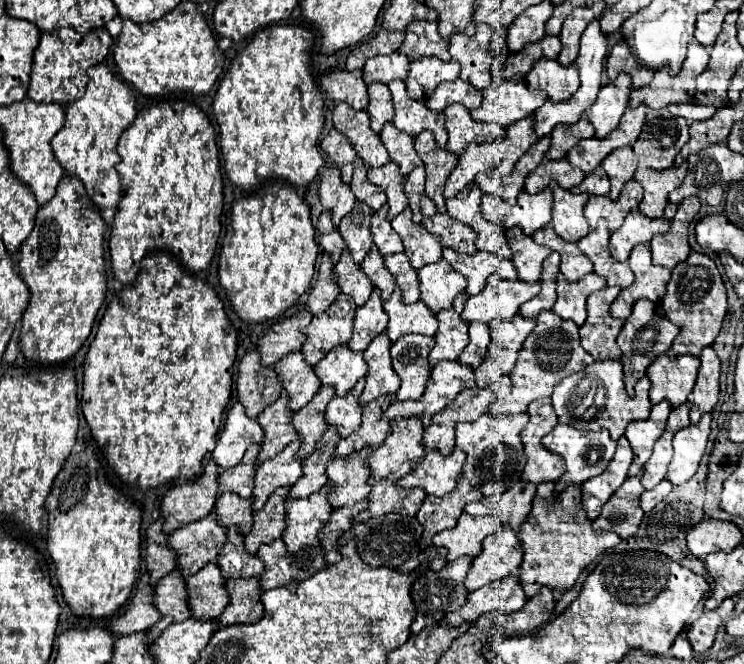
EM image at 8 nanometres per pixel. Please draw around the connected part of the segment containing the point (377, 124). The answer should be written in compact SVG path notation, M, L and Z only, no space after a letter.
M373 82L369 84L369 108L367 108L369 116L371 116L371 128L379 134L383 124L389 122L393 118L393 106L391 106L391 92L387 86L383 86L381 82Z

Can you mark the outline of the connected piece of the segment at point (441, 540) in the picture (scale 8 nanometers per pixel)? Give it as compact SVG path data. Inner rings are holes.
M467 512L461 514L459 522L451 530L443 530L433 538L435 546L445 546L449 550L447 560L455 560L459 556L475 558L481 548L483 540L499 530L499 520L495 516L469 516Z

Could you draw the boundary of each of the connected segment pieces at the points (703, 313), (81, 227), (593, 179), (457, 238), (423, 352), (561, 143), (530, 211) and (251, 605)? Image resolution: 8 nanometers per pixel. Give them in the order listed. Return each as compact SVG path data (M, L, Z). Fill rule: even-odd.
M691 250L689 258L685 262L679 262L679 266L675 266L675 270L671 272L671 280L667 284L667 292L661 300L661 306L665 310L665 316L675 326L679 326L679 334L669 352L673 352L675 356L699 356L705 346L711 346L727 314L727 292L713 258Z
M65 176L57 194L39 208L35 228L19 250L19 276L31 292L19 336L25 360L43 366L67 362L91 334L107 290L103 232L101 212L89 200L81 180Z
M599 168L599 170L593 170L591 174L587 174L587 176L585 176L585 180L583 180L579 186L575 186L571 192L609 194L609 188L611 188L611 184L609 184L609 178L607 178L605 170L603 170L603 168Z
M431 198L421 200L421 212L423 212L423 226L427 232L439 236L441 246L449 246L455 252L461 254L475 254L475 232L471 232L469 226L463 226L463 222L453 222L453 218L447 218L447 214L441 214L431 202Z
M405 334L391 346L393 368L401 378L401 388L397 390L397 400L419 400L431 376L431 366L427 356L435 344L433 336Z
M581 118L579 122L575 122L575 126L555 126L555 130L551 132L551 148L547 150L547 158L549 160L559 160L565 158L567 152L583 138L591 138L595 134L595 130L591 130L591 124L587 122L587 118Z
M551 188L539 194L521 192L515 206L495 194L485 194L481 200L481 212L487 220L501 224L503 228L519 226L527 236L551 222Z
M231 578L227 580L227 590L229 590L231 602L217 618L221 626L257 622L259 618L263 618L263 612L265 612L261 604L263 588L259 578L235 578L235 580Z

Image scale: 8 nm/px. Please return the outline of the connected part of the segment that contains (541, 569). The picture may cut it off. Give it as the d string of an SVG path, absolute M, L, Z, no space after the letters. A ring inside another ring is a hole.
M545 482L537 486L533 508L519 528L519 538L523 546L521 564L521 584L539 584L549 588L571 588L579 574L607 548L621 542L619 534L611 530L593 530L581 504L581 486L567 486L563 494L555 494L555 482Z

